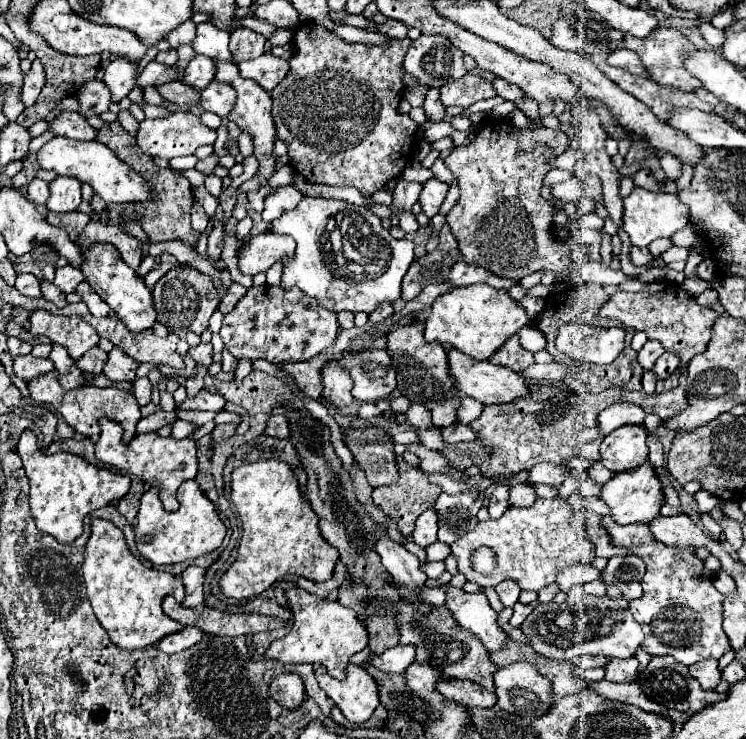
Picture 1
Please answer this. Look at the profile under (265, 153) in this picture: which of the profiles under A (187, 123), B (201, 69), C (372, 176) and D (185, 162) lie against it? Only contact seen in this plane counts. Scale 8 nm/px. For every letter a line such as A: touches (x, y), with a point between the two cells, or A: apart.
A: apart
B: touches (215, 68)
C: touches (272, 116)
D: apart

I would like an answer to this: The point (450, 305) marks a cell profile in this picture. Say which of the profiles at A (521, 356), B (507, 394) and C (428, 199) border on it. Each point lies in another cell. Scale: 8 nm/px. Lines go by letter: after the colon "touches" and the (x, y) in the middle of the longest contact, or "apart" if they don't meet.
A: touches (502, 345)
B: touches (467, 354)
C: apart

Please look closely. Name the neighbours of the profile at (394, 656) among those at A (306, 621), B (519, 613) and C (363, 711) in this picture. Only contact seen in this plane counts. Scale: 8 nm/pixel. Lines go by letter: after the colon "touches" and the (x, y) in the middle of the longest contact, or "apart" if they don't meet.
A: touches (355, 653)
B: apart
C: touches (356, 664)

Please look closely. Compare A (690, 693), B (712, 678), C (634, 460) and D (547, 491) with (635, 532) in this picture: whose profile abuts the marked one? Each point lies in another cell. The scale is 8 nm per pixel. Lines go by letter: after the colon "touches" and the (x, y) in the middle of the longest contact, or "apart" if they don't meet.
A: touches (673, 657)
B: touches (703, 660)
C: apart
D: apart

